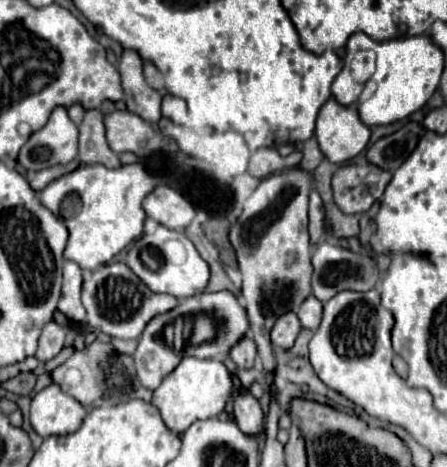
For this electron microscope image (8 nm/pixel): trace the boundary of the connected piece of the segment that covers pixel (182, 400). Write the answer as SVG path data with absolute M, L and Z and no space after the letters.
M188 356L166 376L166 382L154 390L152 404L160 410L164 424L172 432L182 434L196 420L218 418L224 412L226 402L232 398L232 390L232 374L222 360L200 360Z

